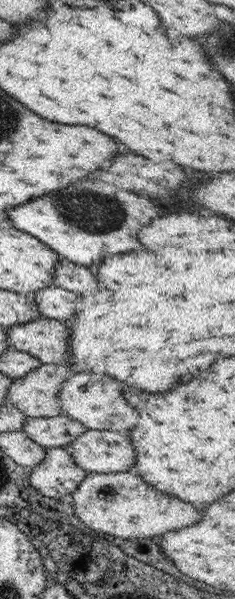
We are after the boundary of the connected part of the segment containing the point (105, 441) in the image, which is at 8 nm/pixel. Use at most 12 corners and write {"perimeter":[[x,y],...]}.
{"perimeter":[[85,430],[65,449],[86,472],[133,465],[119,432]]}

